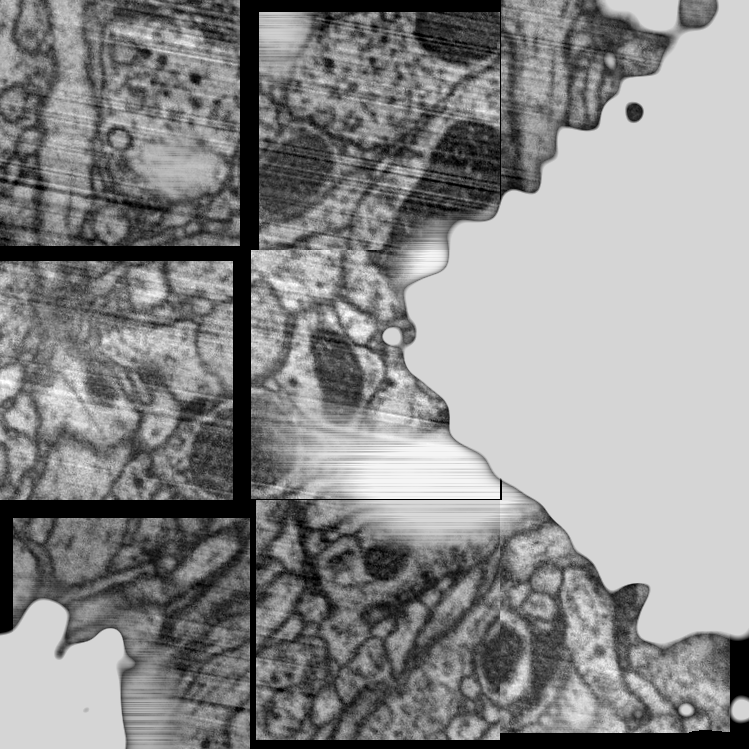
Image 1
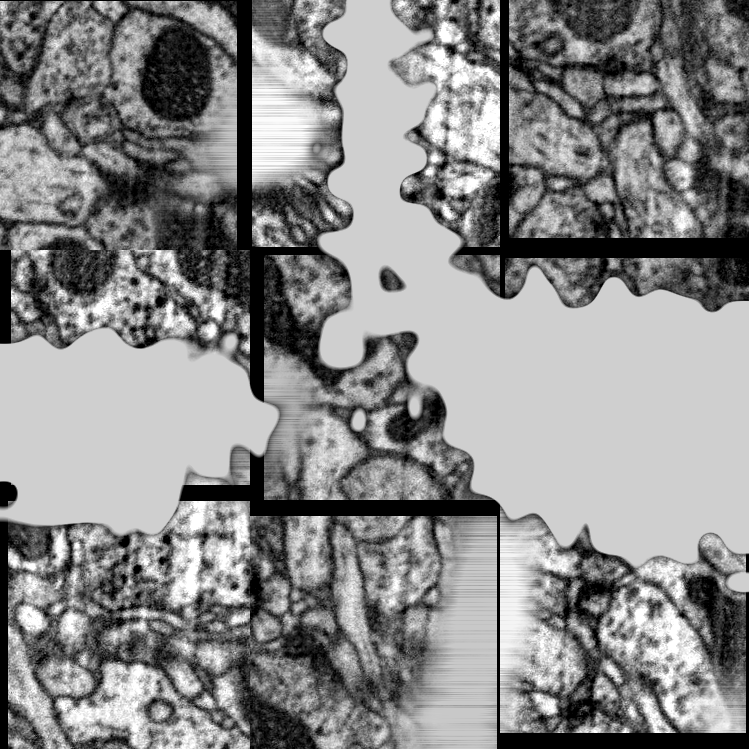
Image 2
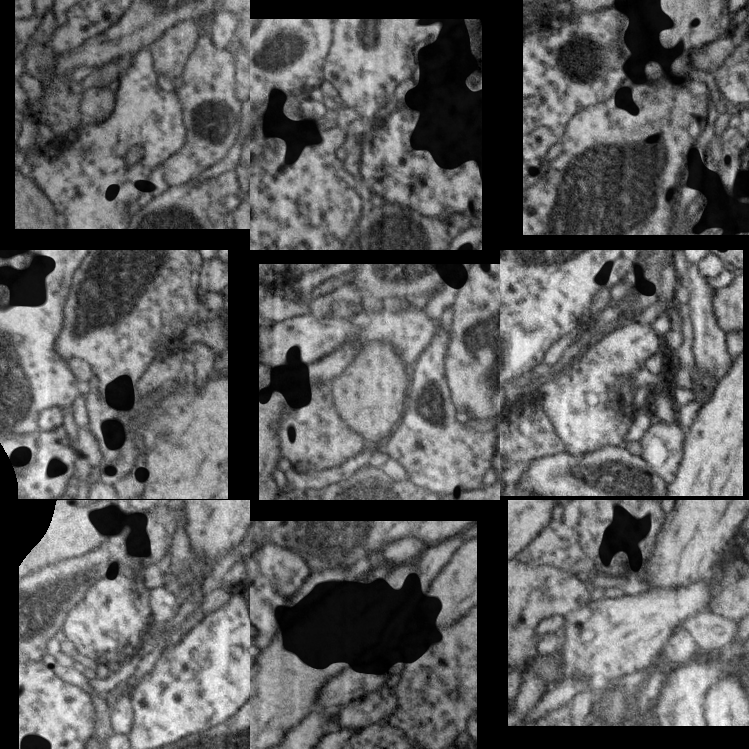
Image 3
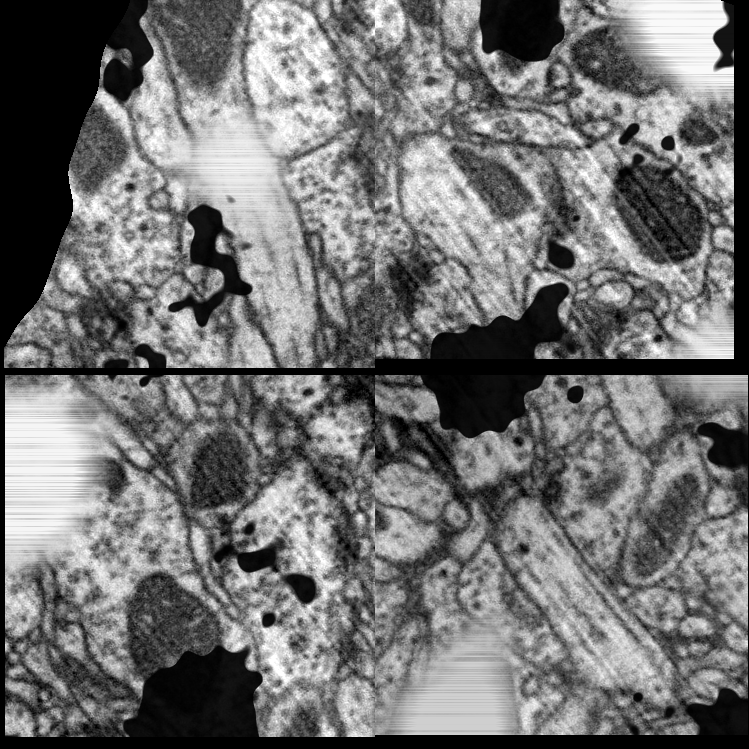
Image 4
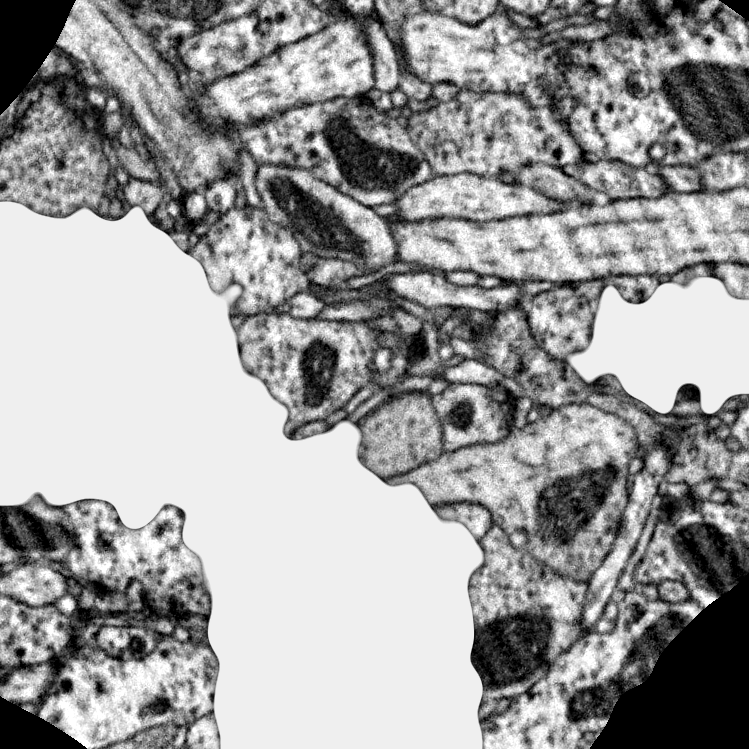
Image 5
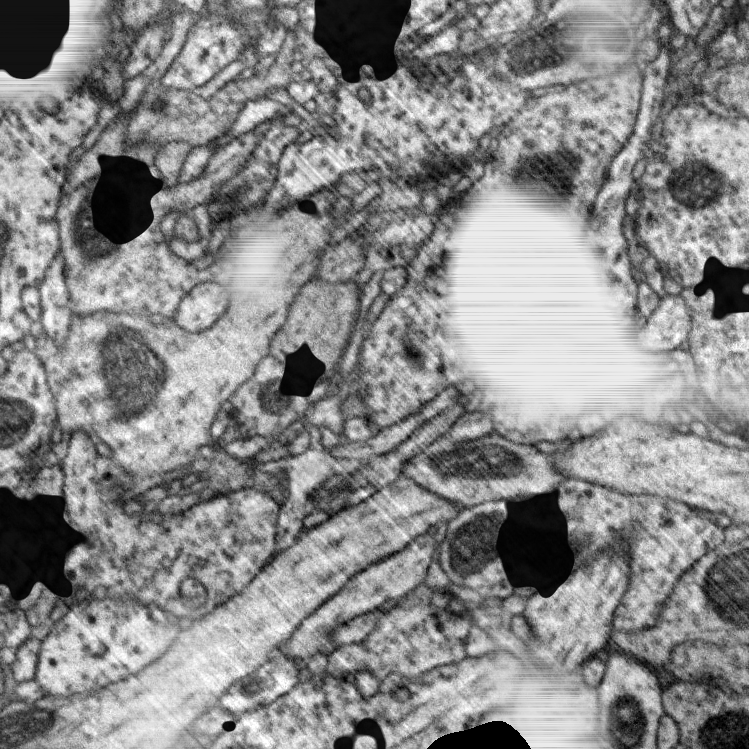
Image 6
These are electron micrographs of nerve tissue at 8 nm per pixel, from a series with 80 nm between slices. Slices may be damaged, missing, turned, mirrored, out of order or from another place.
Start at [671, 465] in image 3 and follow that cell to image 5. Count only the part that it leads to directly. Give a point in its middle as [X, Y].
[221, 197]

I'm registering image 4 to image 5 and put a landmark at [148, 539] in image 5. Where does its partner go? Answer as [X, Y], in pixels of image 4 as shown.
[282, 596]

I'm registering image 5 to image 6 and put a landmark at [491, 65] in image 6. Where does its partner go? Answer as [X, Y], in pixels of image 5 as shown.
[92, 552]

